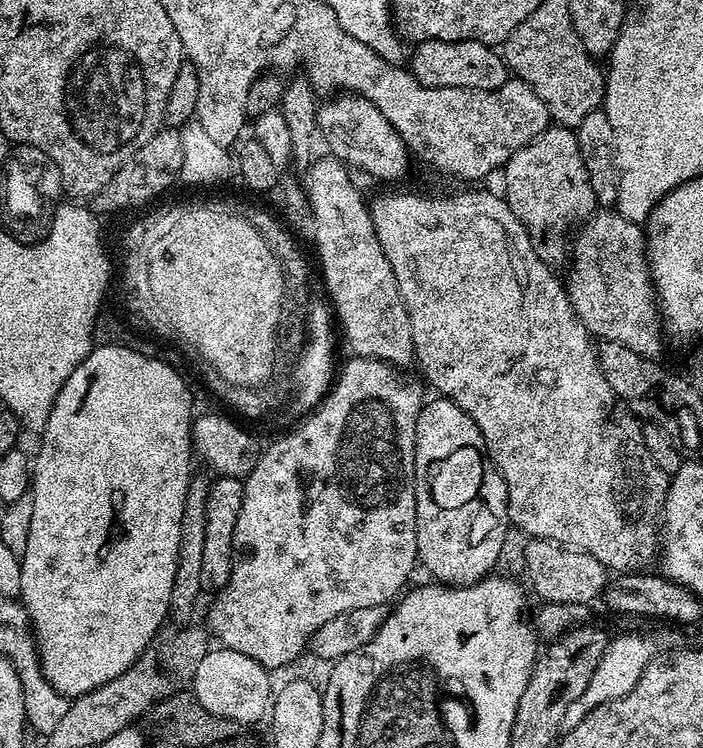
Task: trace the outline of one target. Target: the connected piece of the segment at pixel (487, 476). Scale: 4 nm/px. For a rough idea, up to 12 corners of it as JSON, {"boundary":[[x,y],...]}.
{"boundary":[[451,398],[416,413],[416,474],[444,446],[472,452],[482,492],[446,518],[416,518],[431,579],[476,584],[508,540],[508,487]]}

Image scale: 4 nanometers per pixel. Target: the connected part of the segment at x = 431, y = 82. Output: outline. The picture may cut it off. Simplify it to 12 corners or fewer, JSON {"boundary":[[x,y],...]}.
{"boundary":[[477,40],[417,43],[410,71],[425,88],[497,92],[503,55]]}

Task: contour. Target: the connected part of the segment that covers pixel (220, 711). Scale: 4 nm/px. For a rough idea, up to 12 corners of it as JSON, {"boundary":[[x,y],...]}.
{"boundary":[[223,646],[198,662],[191,694],[217,721],[265,719],[269,669]]}

